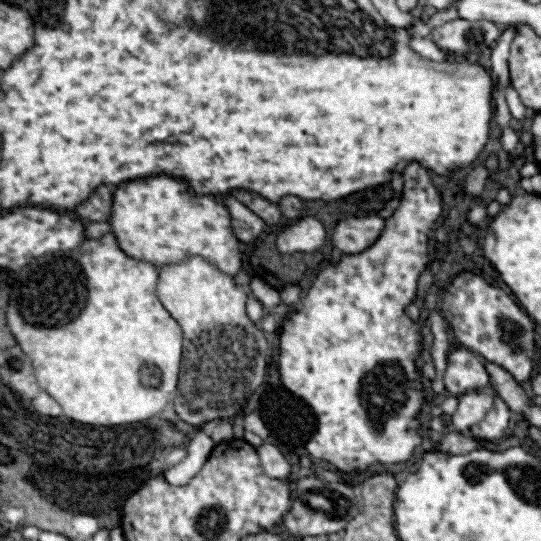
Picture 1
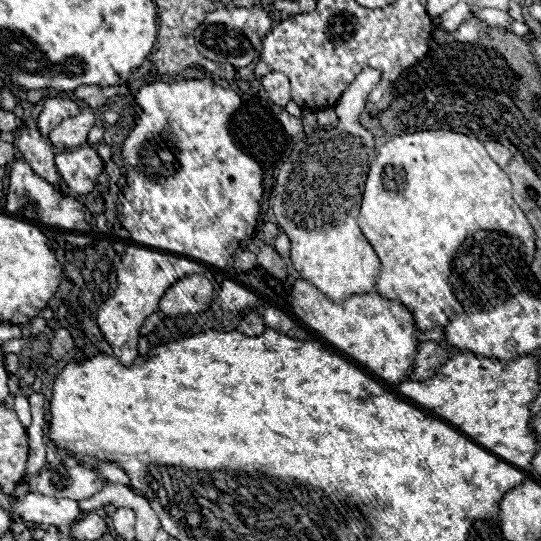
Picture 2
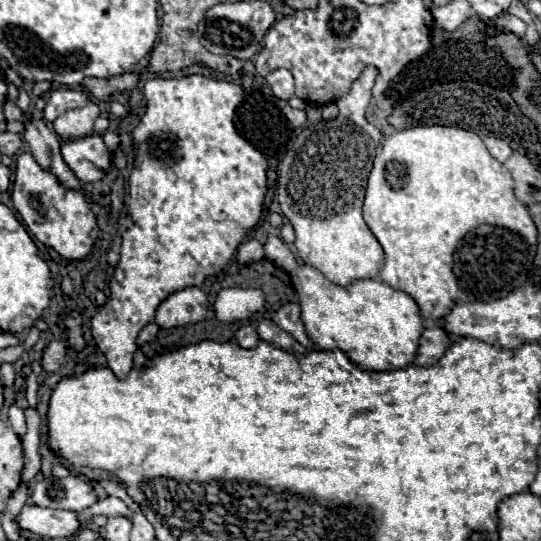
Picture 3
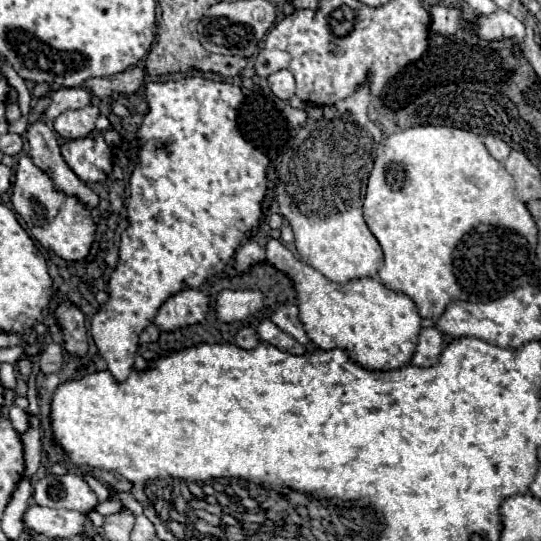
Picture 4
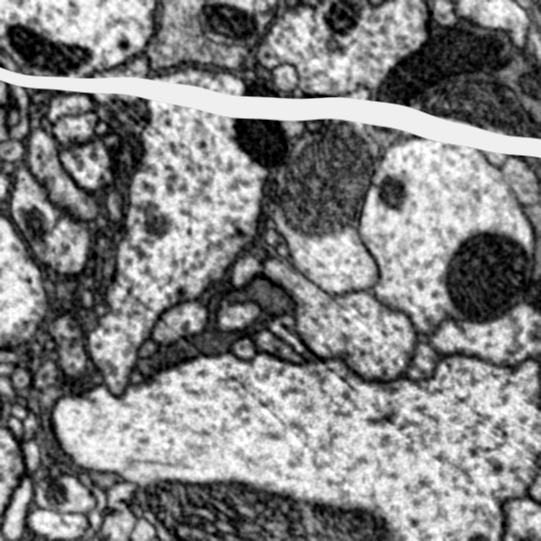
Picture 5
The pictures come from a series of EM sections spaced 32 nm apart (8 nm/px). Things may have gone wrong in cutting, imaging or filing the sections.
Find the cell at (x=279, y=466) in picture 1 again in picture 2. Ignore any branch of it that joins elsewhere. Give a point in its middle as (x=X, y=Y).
(x=279, y=89)

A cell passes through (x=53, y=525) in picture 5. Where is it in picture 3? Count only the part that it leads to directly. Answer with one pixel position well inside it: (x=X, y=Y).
(x=52, y=524)

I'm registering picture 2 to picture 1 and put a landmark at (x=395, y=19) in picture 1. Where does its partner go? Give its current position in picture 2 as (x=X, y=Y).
(x=138, y=502)

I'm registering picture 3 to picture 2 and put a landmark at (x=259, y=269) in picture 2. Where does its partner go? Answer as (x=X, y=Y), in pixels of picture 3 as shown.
(x=265, y=257)

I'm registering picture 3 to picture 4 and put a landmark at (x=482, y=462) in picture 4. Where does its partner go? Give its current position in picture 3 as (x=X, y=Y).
(x=482, y=462)

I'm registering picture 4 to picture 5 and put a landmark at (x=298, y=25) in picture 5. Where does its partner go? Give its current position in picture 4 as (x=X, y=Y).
(x=297, y=30)

